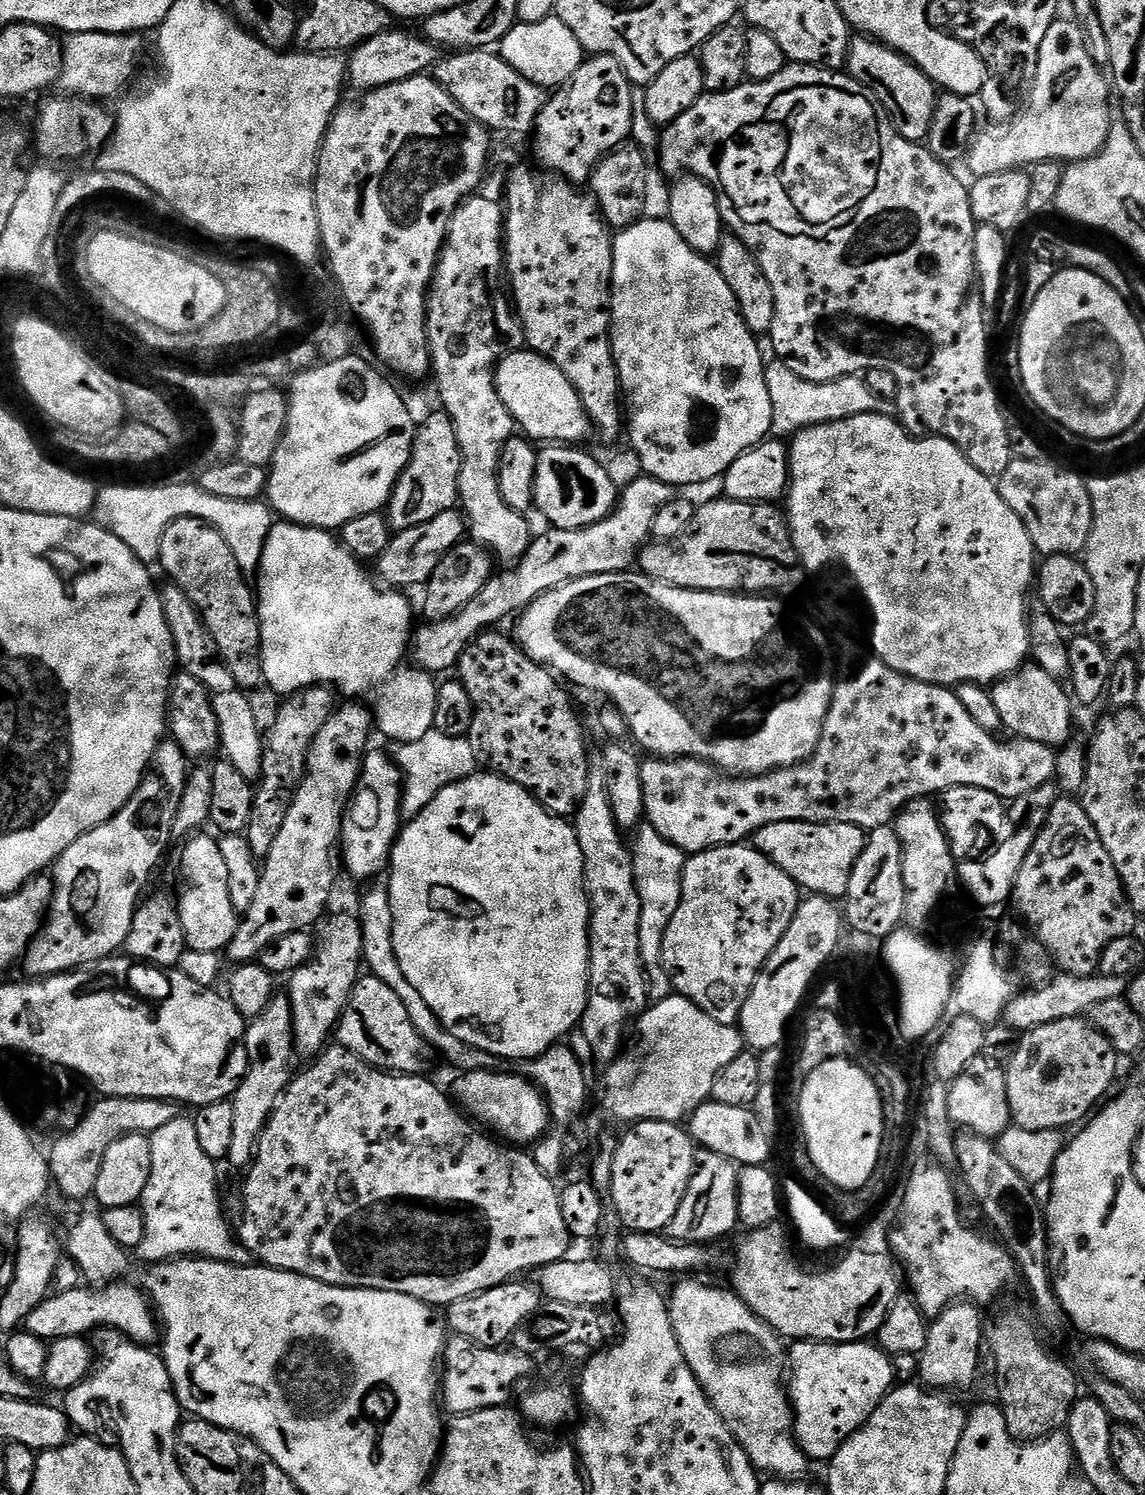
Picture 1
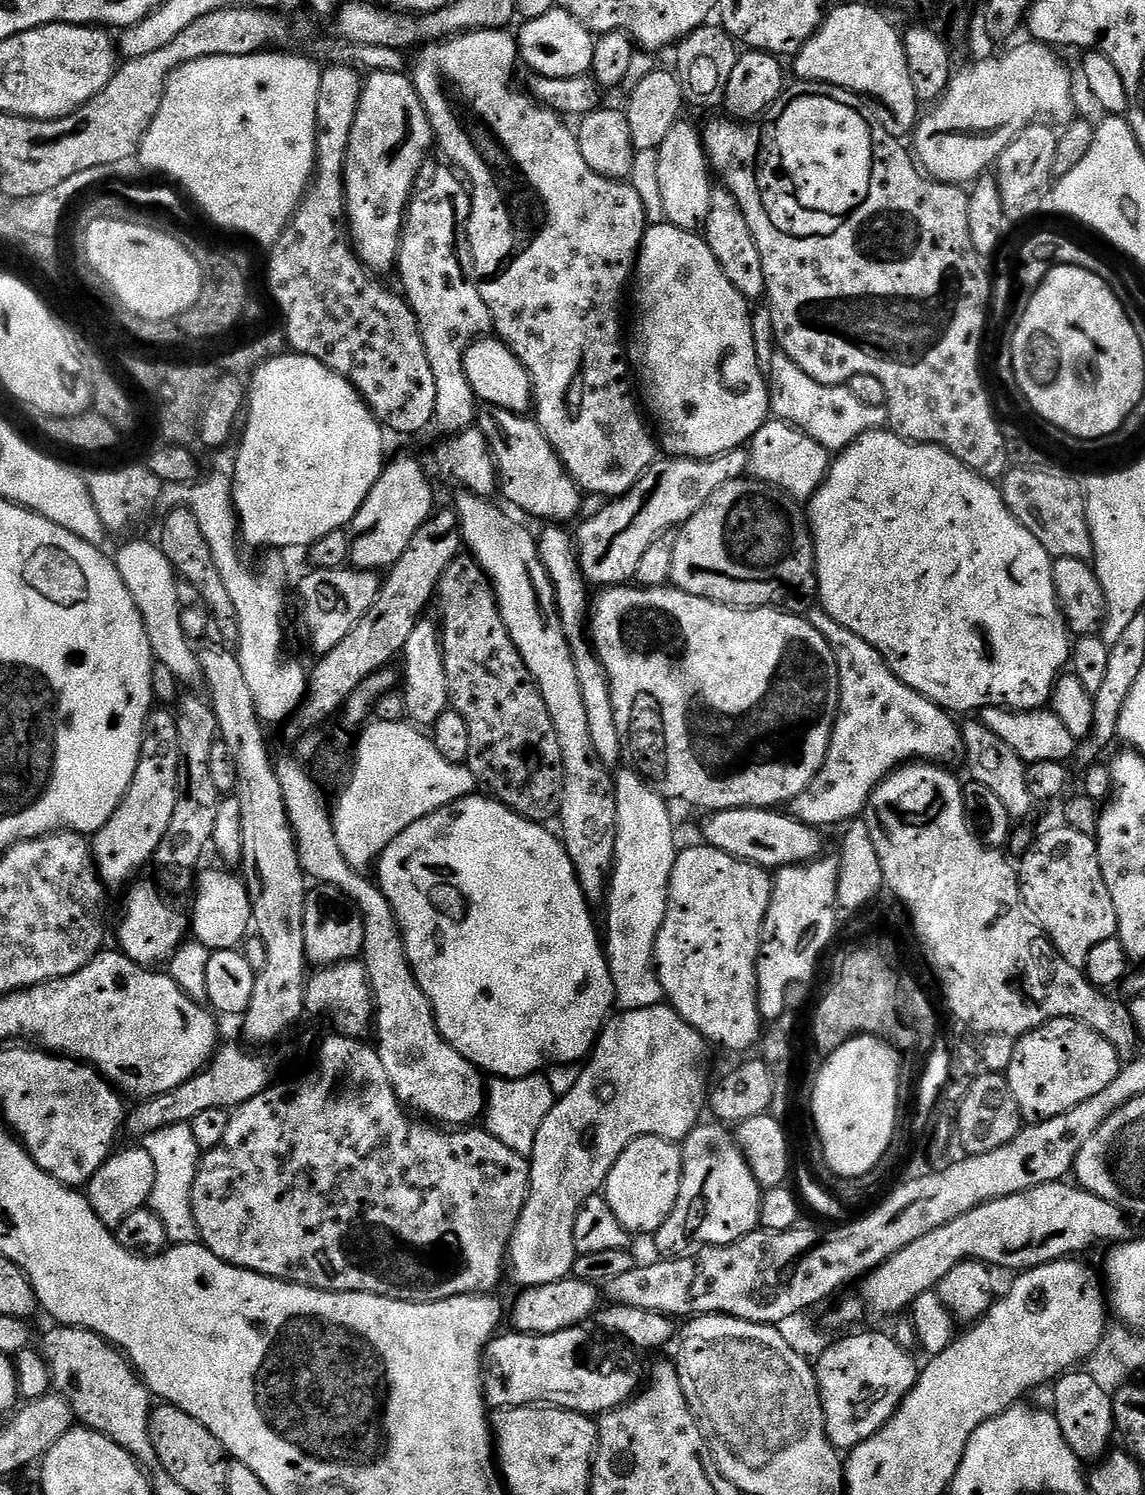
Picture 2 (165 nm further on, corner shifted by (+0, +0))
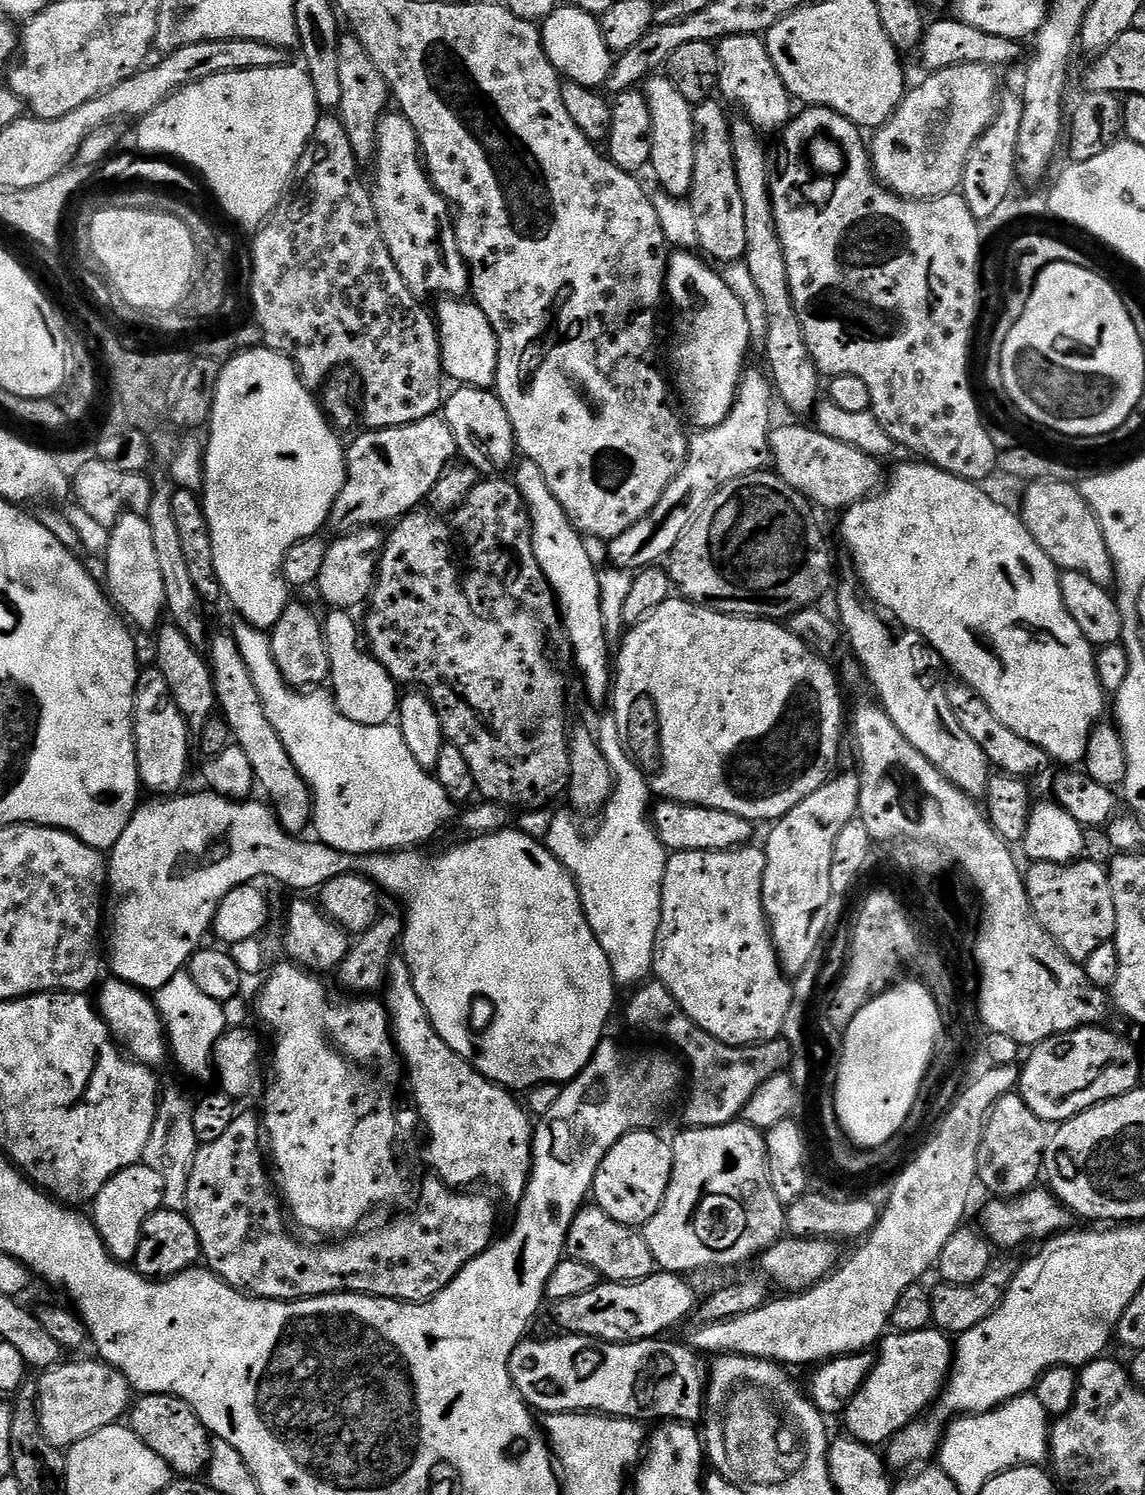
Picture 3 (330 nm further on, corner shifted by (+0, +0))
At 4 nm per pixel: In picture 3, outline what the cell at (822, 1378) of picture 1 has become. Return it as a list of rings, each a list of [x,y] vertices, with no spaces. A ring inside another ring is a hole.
[[[935,1326],[917,1332],[885,1335],[879,1341],[879,1348],[880,1352],[878,1351],[871,1374],[842,1413],[844,1424],[848,1427],[845,1428],[847,1435],[853,1436],[858,1442],[873,1446],[887,1445],[907,1424],[921,1419],[935,1405],[940,1399],[940,1393],[944,1391],[944,1385],[948,1382],[954,1355],[953,1341]]]

